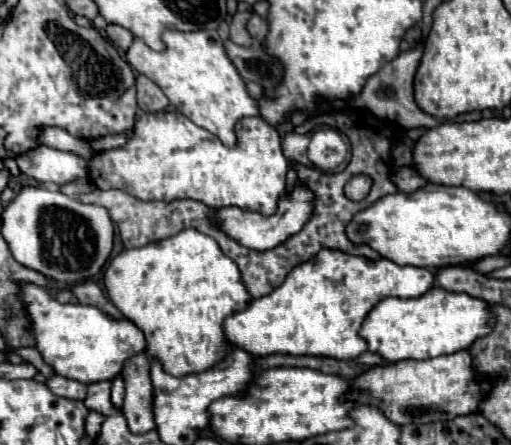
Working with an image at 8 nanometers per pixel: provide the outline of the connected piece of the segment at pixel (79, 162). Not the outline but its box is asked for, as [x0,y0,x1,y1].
[17,146,89,186]

